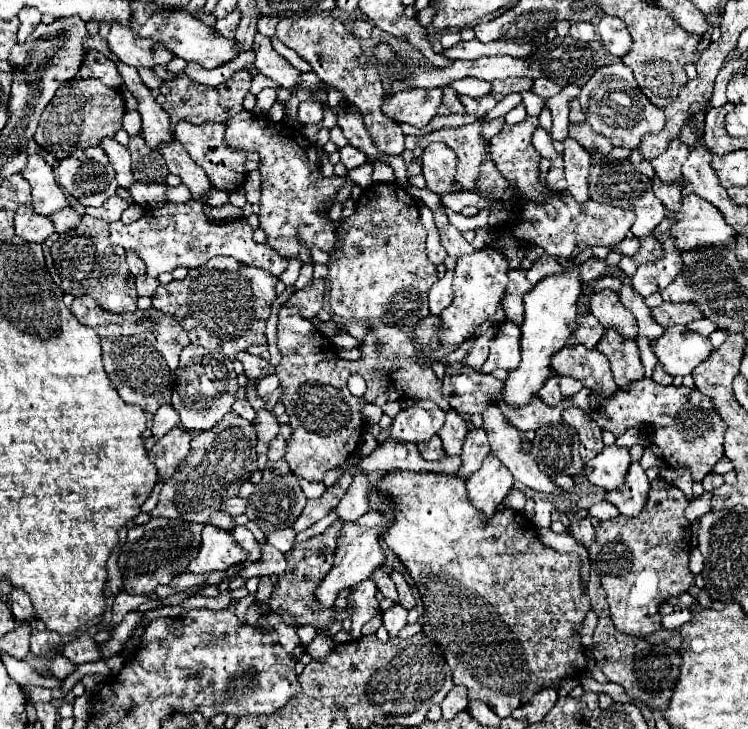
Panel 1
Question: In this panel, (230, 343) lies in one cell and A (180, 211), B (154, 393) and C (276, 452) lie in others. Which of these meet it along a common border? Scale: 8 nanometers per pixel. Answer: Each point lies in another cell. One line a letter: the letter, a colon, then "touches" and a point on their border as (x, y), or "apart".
A: touches (237, 261)
B: touches (175, 320)
C: apart

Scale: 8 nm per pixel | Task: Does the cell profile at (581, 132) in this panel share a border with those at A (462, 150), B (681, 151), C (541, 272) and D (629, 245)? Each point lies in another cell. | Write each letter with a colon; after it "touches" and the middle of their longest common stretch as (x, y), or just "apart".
A: apart
B: apart
C: apart
D: apart

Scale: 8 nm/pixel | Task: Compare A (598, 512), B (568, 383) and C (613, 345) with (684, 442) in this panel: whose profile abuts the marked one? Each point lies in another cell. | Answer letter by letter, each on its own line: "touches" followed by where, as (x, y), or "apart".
A: apart
B: touches (575, 394)
C: touches (630, 385)

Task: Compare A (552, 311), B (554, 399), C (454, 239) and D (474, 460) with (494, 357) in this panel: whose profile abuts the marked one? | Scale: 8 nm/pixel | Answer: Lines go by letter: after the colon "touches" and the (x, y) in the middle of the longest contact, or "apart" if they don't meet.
A: touches (519, 350)
B: apart
C: apart
D: apart

